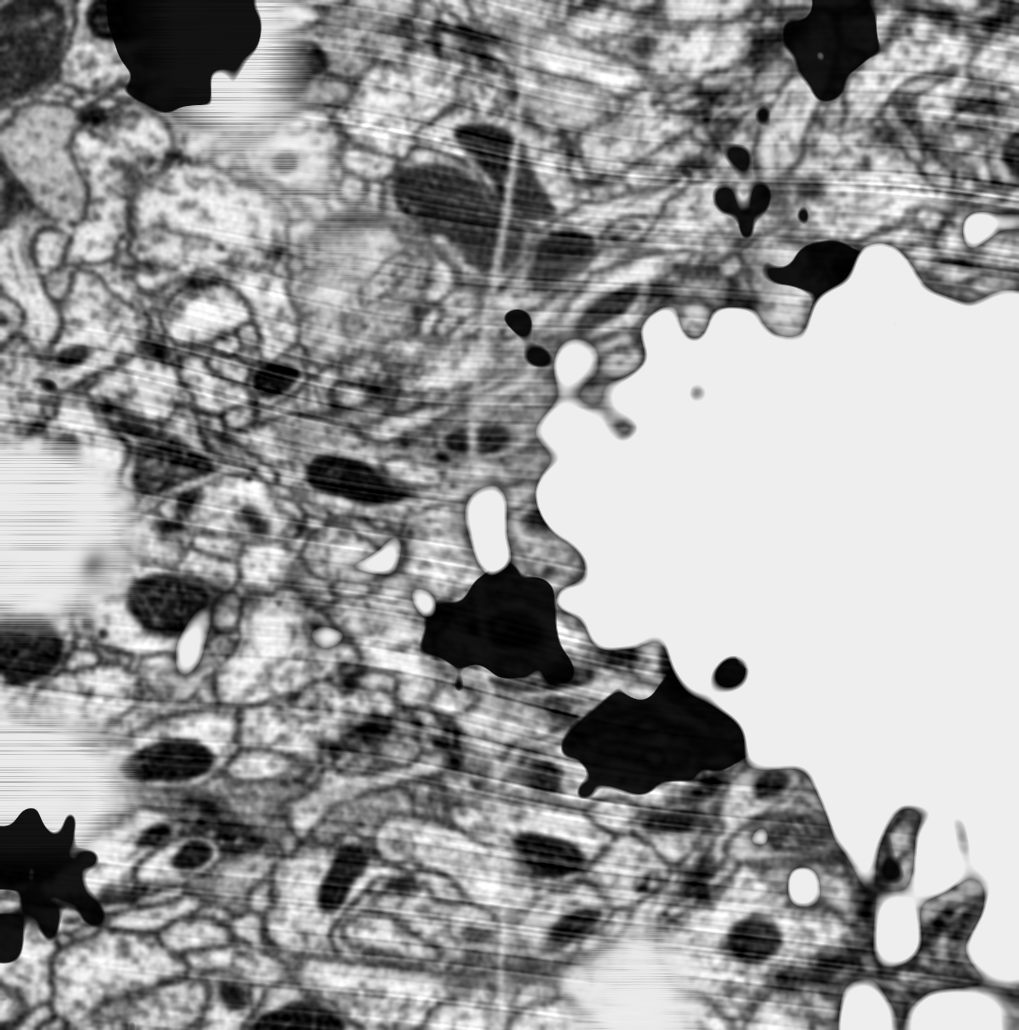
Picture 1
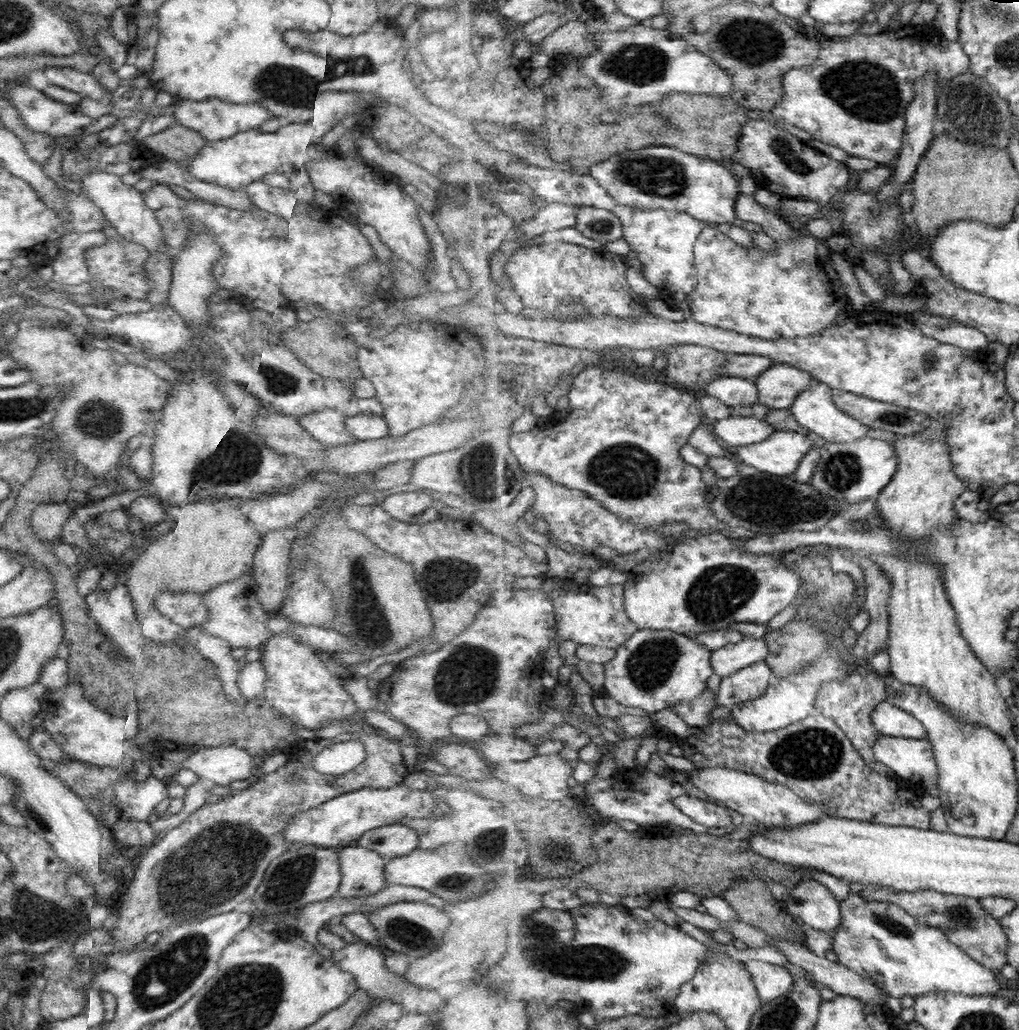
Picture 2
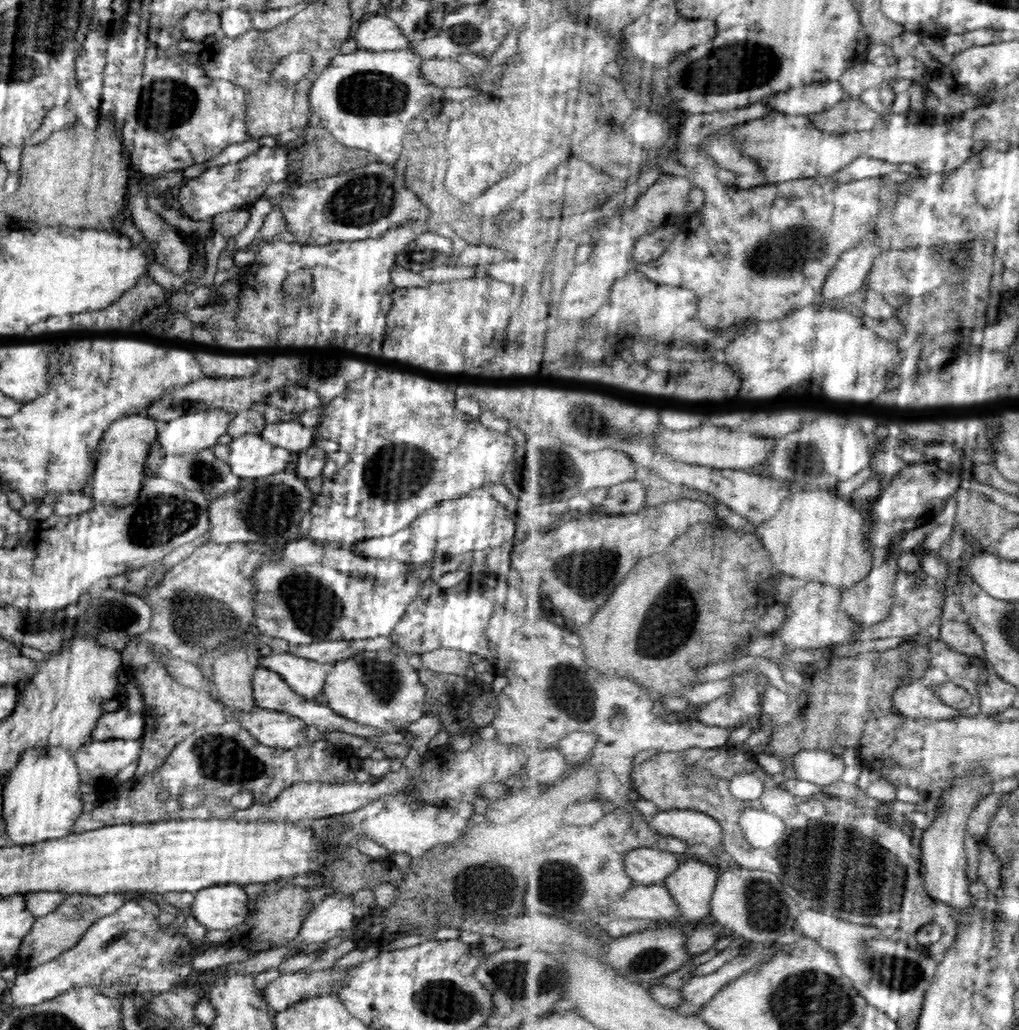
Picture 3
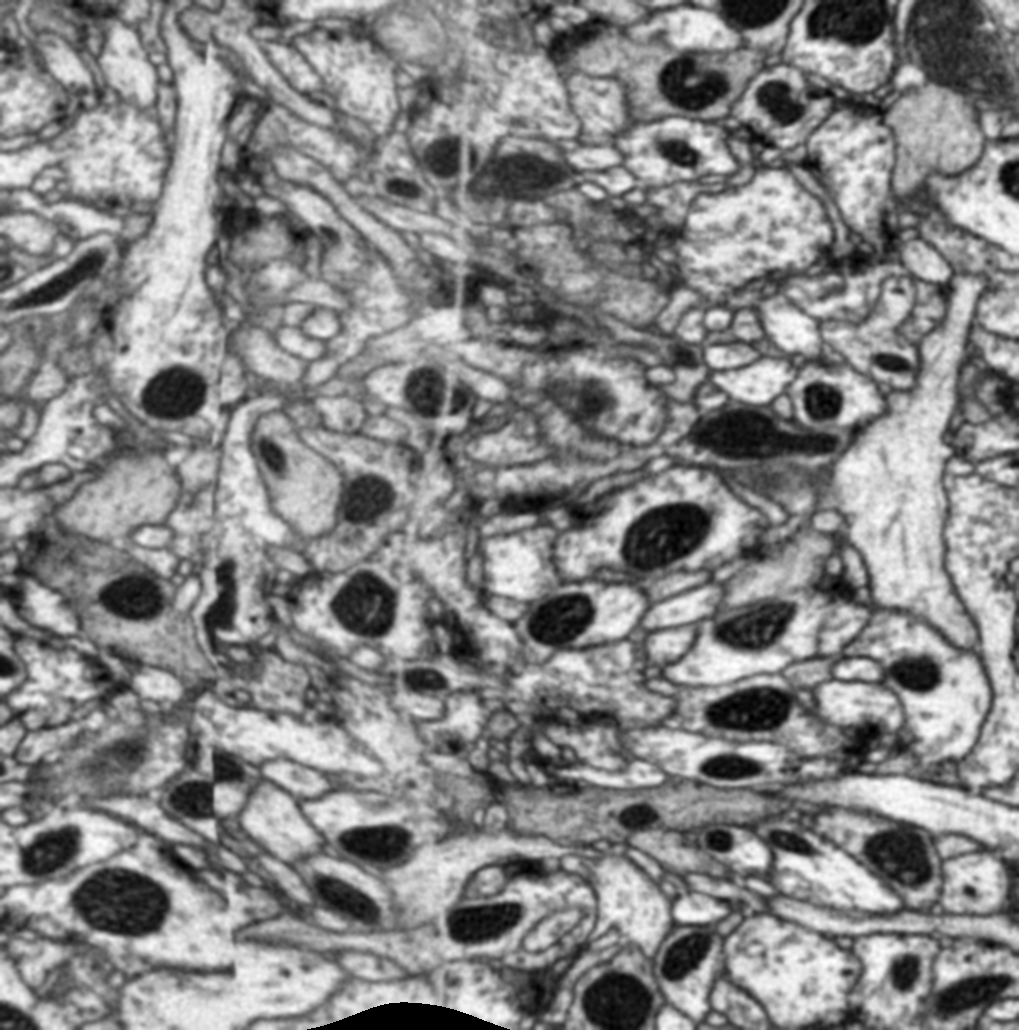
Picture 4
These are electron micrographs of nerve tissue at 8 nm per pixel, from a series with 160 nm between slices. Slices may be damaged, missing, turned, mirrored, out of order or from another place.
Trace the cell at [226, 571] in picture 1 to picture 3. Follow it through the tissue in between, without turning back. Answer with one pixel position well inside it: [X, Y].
[305, 678]

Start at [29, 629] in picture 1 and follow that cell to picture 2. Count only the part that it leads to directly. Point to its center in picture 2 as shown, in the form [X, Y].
[978, 785]

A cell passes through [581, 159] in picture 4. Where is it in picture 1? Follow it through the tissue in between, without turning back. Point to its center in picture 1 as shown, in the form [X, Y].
[358, 163]

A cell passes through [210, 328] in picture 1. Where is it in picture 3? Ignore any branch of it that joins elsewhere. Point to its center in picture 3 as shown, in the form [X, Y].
[199, 431]

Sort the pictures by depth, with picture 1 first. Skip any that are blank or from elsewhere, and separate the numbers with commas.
1, 4, 2, 3

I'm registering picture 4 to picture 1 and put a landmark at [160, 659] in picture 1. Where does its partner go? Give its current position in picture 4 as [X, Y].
[756, 680]

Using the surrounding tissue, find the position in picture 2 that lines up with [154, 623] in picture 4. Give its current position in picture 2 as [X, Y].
[221, 705]

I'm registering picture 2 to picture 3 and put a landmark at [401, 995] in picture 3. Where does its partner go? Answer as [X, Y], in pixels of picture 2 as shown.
[643, 962]

